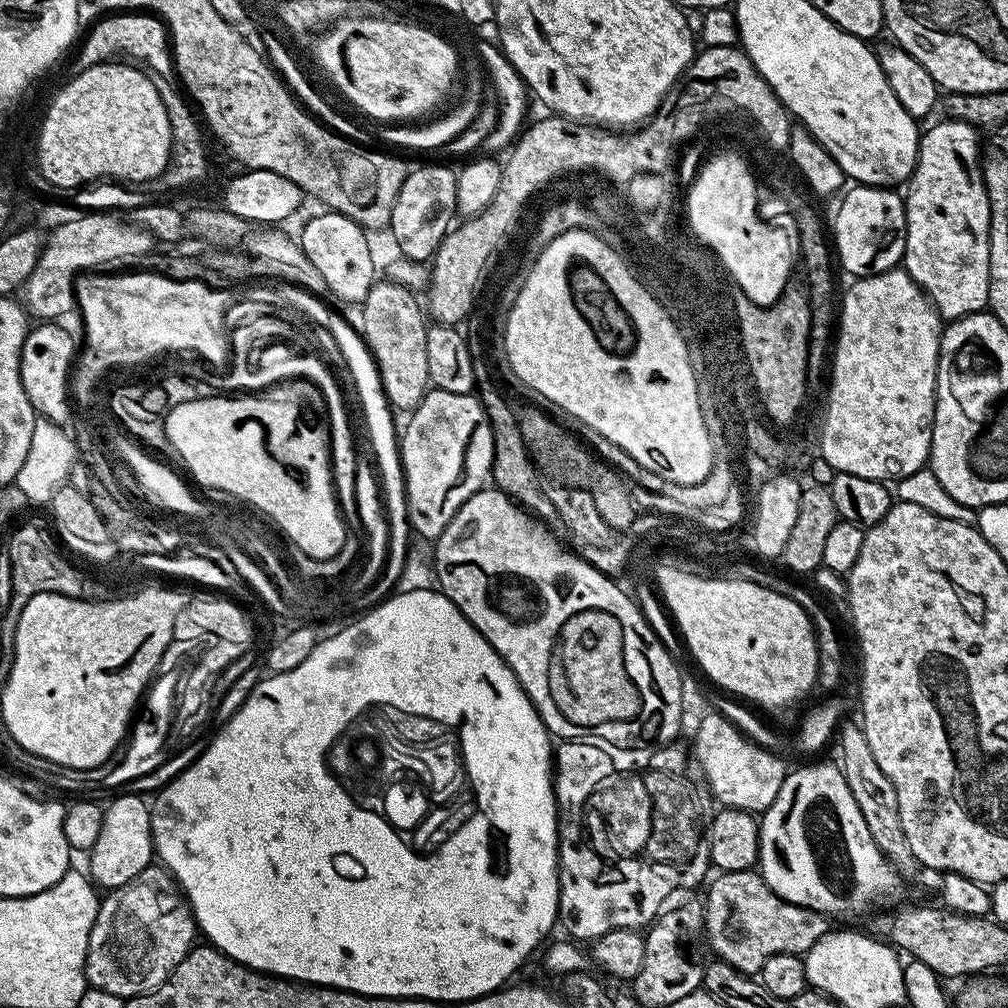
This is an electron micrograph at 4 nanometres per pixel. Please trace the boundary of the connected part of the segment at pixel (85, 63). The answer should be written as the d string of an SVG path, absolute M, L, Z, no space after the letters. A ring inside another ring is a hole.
M108 14L97 19L91 25L88 37L81 39L78 44L80 53L76 56L76 68L83 70L111 61L115 52L125 52L142 60L156 76L172 80L174 76L174 57L170 47L170 33L163 20L155 14L128 14L132 16L116 16ZM84 40L84 41L83 41ZM152 68L153 69L152 69Z

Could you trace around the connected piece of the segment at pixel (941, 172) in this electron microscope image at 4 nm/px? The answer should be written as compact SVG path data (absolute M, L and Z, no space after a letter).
M941 121L923 131L915 169L906 184L908 190L905 189L904 192L904 213L907 215L907 226L902 267L910 274L912 281L920 285L924 295L931 300L932 307L945 321L951 322L987 309L990 206L980 168L982 156L980 149L978 150L979 131L962 121Z

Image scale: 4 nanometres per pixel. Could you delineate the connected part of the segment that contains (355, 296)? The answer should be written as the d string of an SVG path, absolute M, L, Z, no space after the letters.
M331 210L321 211L321 216L316 216L298 235L300 249L310 258L315 269L322 274L325 279L324 288L332 291L340 300L345 300L348 304L359 305L367 298L374 281L377 279L376 264L372 261L372 248L368 245L365 229L355 224L349 216L344 216L340 212Z

